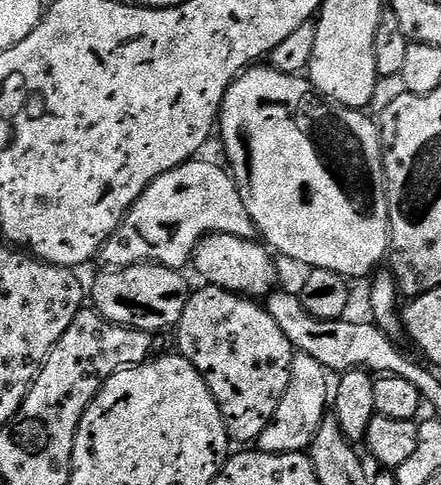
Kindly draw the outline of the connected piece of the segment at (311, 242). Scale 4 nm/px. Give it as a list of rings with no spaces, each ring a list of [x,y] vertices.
[[[257,63],[243,70],[240,76],[232,82],[231,87],[229,87],[226,91],[224,102],[220,108],[220,115],[218,118],[218,137],[220,133],[221,139],[224,140],[224,153],[226,156],[228,156],[229,161],[227,161],[227,164],[230,166],[230,172],[232,176],[236,178],[237,185],[240,186],[243,192],[244,202],[246,203],[246,211],[250,211],[250,219],[254,219],[259,236],[263,238],[263,240],[267,242],[267,244],[271,246],[271,248],[275,250],[275,252],[279,254],[281,258],[283,258],[282,256],[289,257],[290,260],[297,261],[297,263],[300,265],[308,265],[307,267],[311,267],[312,269],[325,269],[326,271],[334,271],[338,275],[342,275],[345,279],[353,279],[352,277],[366,276],[365,278],[367,278],[369,275],[375,274],[377,270],[381,268],[380,260],[382,260],[383,257],[385,260],[385,258],[389,256],[390,250],[388,248],[388,244],[390,243],[390,207],[388,206],[388,180],[384,174],[384,148],[380,142],[379,124],[377,124],[373,118],[371,121],[371,119],[367,117],[368,115],[369,114],[367,112],[361,111],[359,109],[340,108],[335,104],[329,103],[323,96],[321,96],[321,94],[317,93],[316,86],[312,84],[311,80],[309,80],[307,76],[297,75],[294,73],[283,73],[282,71],[278,71],[277,69],[272,68],[271,64],[268,63]]]

